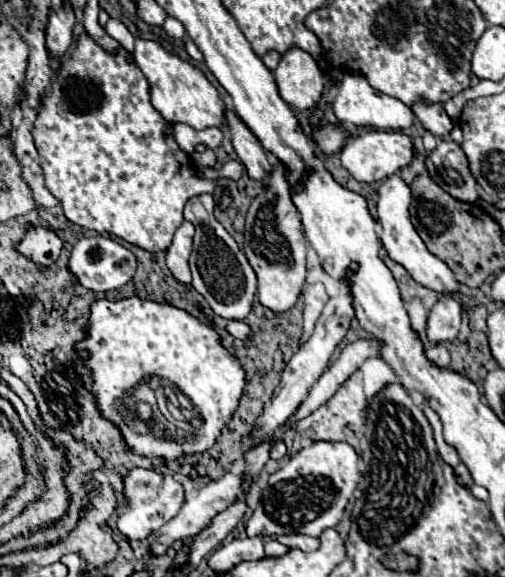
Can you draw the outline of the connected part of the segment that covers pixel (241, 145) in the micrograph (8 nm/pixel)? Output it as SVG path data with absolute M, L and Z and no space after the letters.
M229 109L225 111L225 125L231 133L235 153L239 155L241 163L247 169L247 175L251 179L267 177L273 167L269 165L267 155L265 155L263 147L259 147L259 141L255 139L255 135L251 135L251 131L247 131L247 125L235 115L235 111L229 111Z

